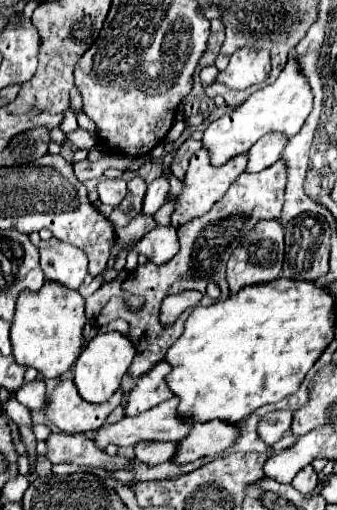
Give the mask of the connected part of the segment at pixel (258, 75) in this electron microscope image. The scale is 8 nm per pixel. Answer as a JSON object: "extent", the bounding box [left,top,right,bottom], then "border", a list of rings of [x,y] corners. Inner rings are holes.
{"extent":[215,47,271,91],"border":[[[241,47],[231,55],[227,69],[221,71],[215,81],[241,91],[255,83],[265,81],[269,77],[269,71],[271,71],[271,59],[267,49]]]}

